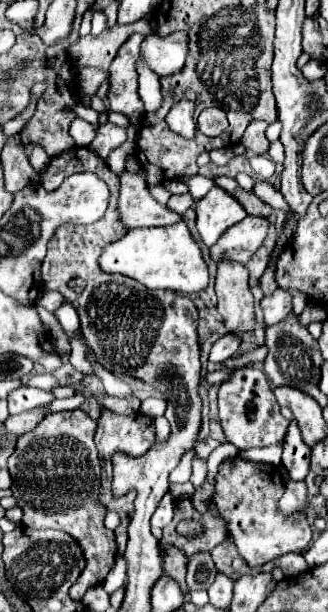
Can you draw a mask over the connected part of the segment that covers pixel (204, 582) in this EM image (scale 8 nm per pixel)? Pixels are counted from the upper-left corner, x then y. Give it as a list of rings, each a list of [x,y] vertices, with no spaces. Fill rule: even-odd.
[[[193,554],[193,558],[187,564],[187,588],[189,590],[207,590],[217,576],[215,562],[211,554]]]

